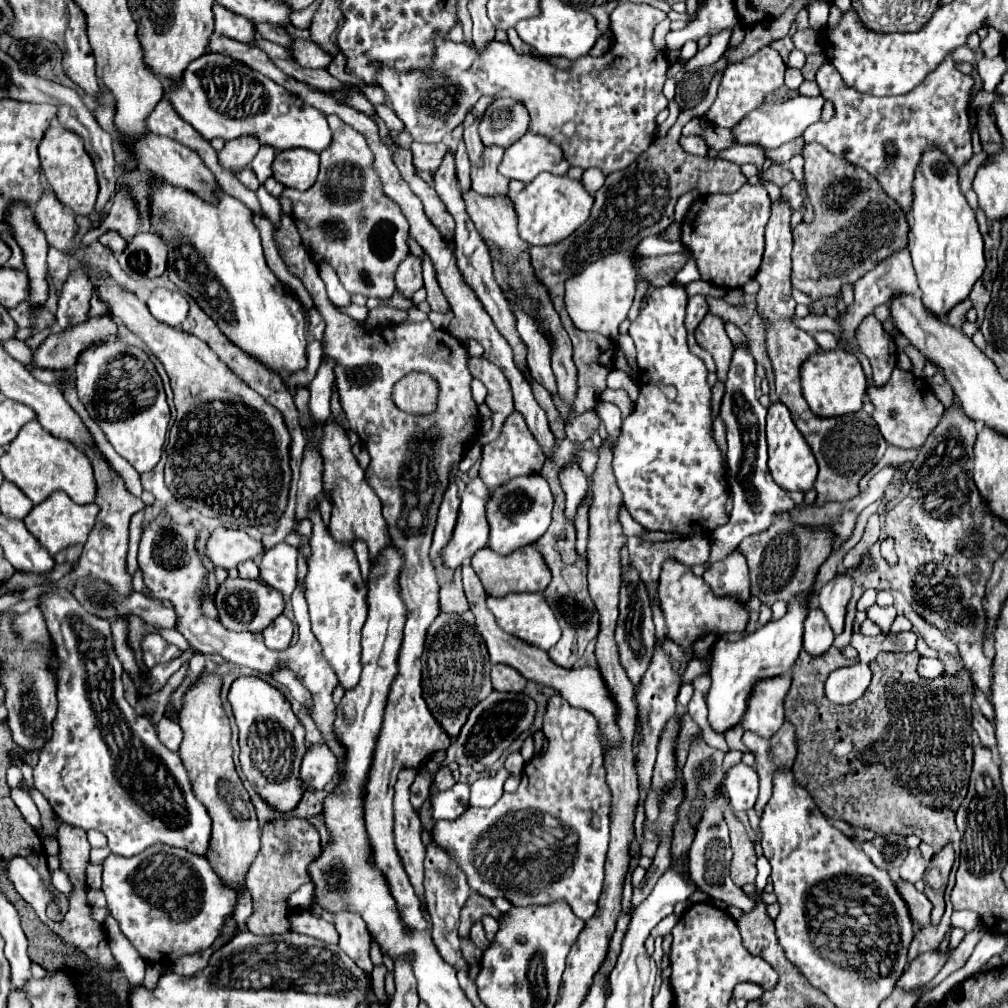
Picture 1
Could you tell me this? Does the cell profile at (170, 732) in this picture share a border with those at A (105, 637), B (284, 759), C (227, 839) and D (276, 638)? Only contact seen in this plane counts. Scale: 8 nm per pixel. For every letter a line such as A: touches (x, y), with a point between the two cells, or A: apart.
A: touches (161, 742)
B: apart
C: touches (182, 735)
D: apart

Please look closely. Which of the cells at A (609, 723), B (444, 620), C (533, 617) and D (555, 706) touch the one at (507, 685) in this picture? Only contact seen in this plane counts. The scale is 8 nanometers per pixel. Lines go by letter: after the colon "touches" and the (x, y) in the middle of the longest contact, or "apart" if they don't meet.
A: touches (512, 667)
B: touches (490, 677)
C: apart
D: apart

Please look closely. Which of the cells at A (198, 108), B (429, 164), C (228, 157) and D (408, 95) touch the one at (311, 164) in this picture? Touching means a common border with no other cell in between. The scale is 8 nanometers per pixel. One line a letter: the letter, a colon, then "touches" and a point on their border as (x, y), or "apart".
A: touches (300, 147)
B: apart
C: apart
D: apart

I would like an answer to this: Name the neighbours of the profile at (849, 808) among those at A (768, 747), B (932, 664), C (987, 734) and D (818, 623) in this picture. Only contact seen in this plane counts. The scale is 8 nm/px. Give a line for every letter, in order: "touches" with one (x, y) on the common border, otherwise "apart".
A: touches (796, 740)
B: touches (924, 677)
C: touches (971, 718)
D: touches (816, 655)

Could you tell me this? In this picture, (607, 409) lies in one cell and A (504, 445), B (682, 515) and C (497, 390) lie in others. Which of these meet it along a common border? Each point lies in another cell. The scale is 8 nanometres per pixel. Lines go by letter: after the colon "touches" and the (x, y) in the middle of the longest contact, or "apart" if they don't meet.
A: apart
B: touches (620, 429)
C: apart

